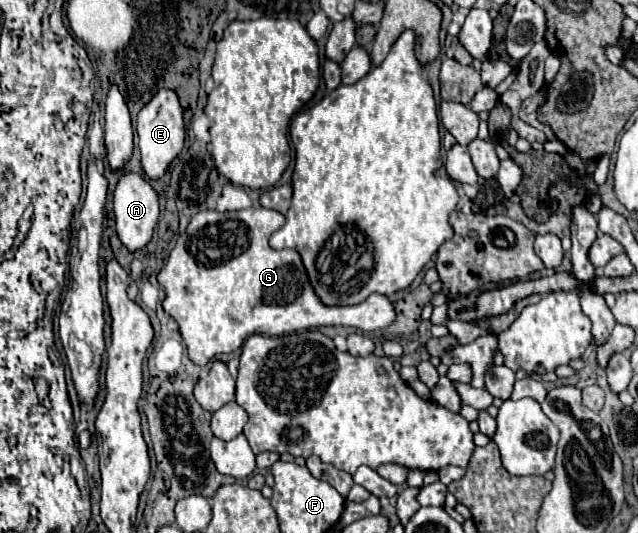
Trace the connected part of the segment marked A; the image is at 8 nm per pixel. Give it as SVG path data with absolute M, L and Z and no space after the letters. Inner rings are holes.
M125 172L115 188L115 198L113 198L113 210L115 210L115 222L117 222L117 236L123 242L127 250L139 250L143 248L151 236L153 228L159 218L159 196L149 184L149 180L141 174L135 172Z

